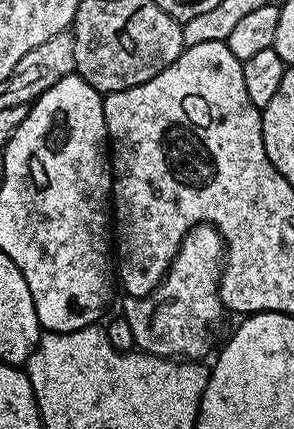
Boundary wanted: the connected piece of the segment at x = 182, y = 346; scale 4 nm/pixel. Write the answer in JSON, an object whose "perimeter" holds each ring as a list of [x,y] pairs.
{"perimeter":[[[197,225],[182,238],[178,254],[162,282],[143,297],[123,296],[121,316],[132,327],[132,339],[143,353],[201,362],[210,353],[210,336],[224,314],[218,290],[224,268],[224,238],[213,225]]]}

